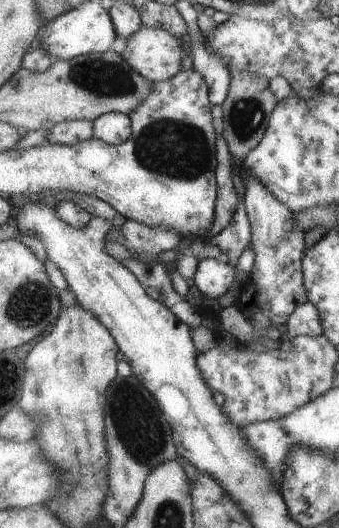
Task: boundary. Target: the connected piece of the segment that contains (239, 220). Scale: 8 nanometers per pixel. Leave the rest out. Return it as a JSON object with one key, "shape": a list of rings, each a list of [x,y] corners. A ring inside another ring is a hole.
{"shape":[[[239,201],[232,223],[222,233],[212,237],[210,243],[217,245],[227,256],[227,262],[236,267],[240,255],[250,247],[253,238],[253,225],[247,212],[246,202]]]}

